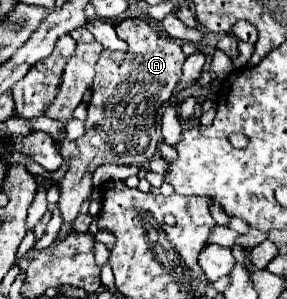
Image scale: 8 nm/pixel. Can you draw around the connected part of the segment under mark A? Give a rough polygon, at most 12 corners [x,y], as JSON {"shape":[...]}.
{"shape":[[140,19],[96,63],[86,133],[64,139],[70,233],[102,163],[144,167],[186,55]]}

